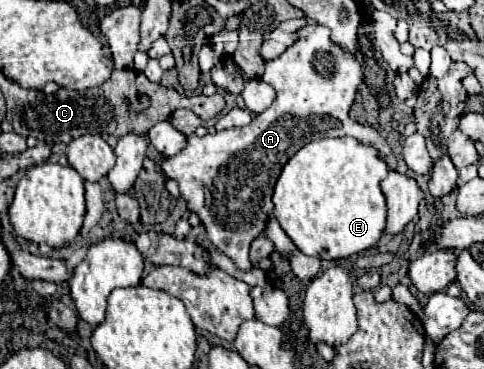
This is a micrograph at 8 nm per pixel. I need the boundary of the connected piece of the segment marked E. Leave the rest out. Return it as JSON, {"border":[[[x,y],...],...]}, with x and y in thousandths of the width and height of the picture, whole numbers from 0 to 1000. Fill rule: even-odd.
{"border":[[[727,369],[669,374],[620,401],[587,450],[566,504],[566,585],[612,661],[612,672],[636,694],[665,705],[715,699],[764,678],[785,650],[798,612],[798,537],[789,531],[785,493],[802,477],[806,455],[773,396],[748,390]]]}

